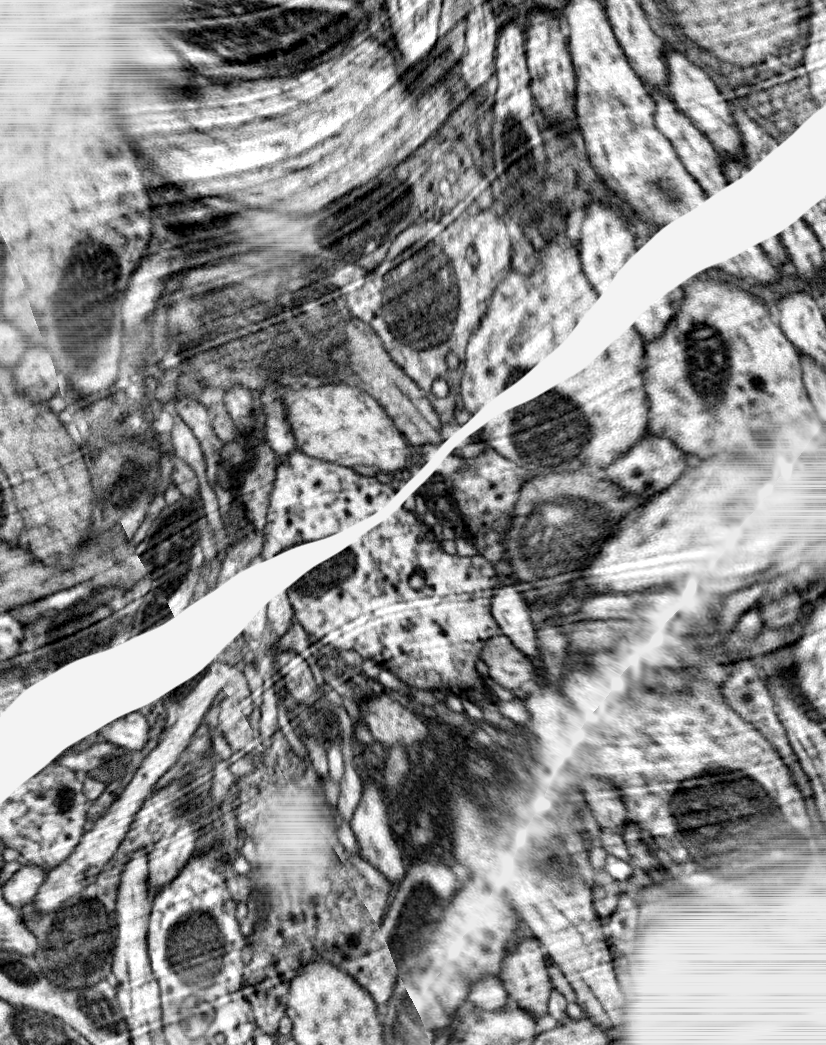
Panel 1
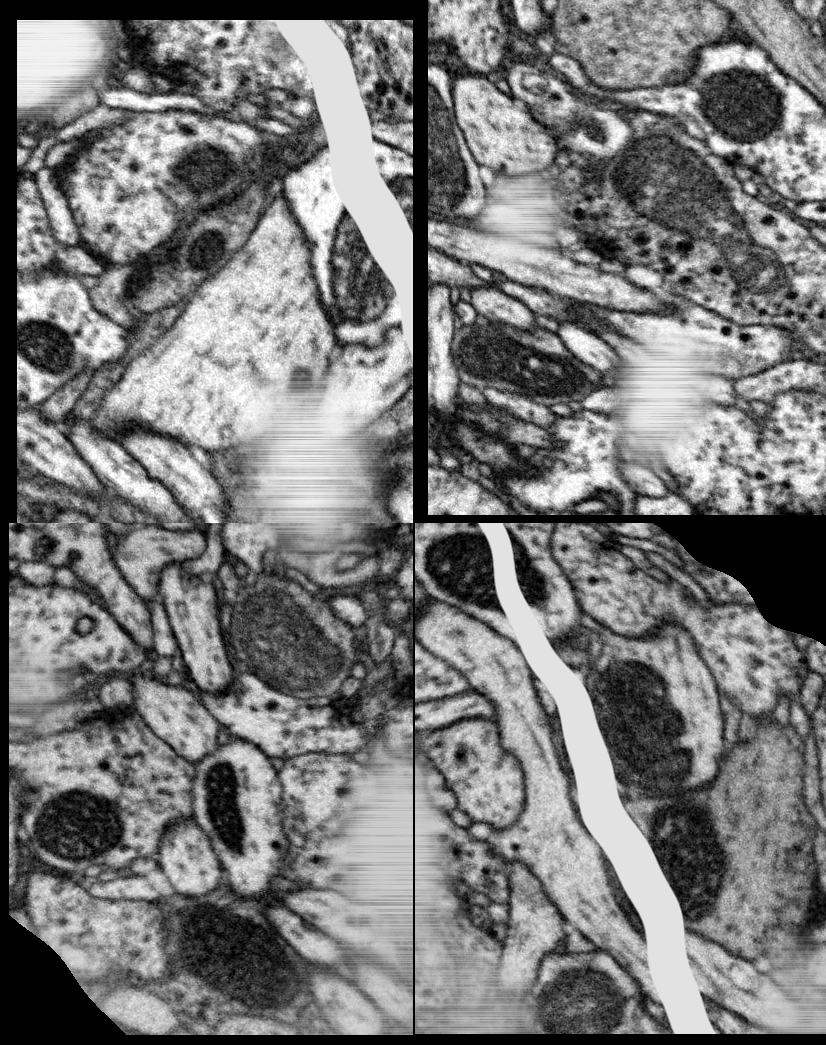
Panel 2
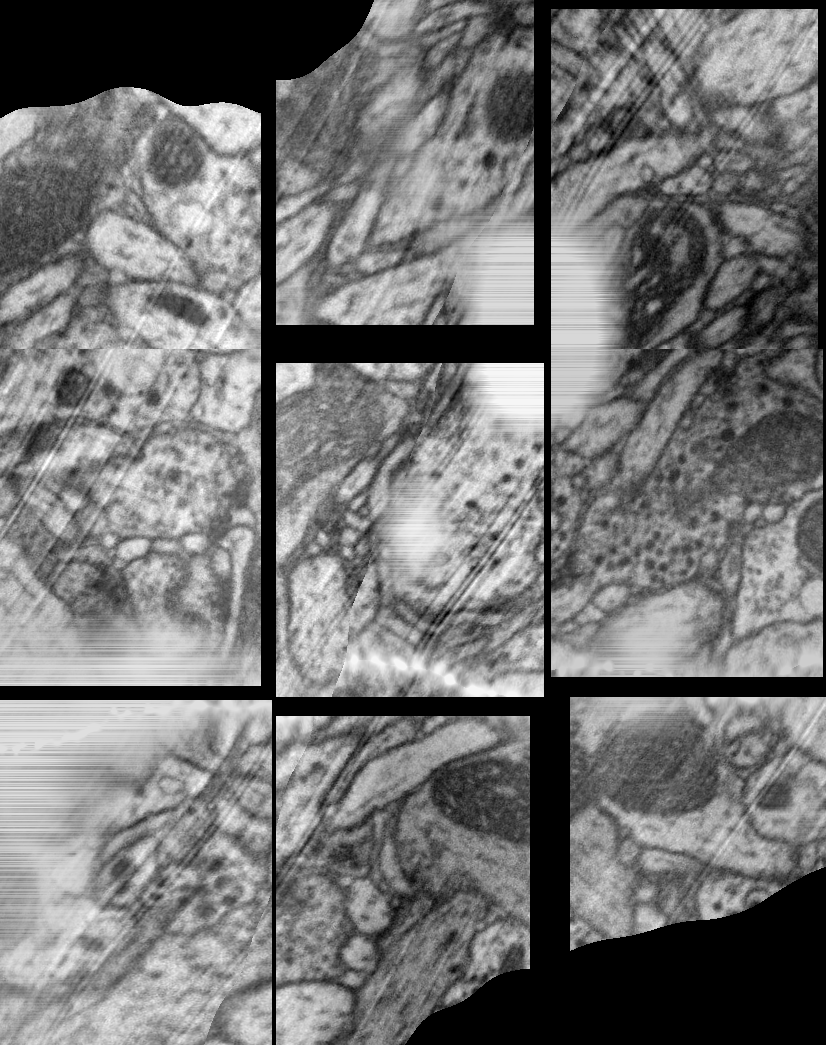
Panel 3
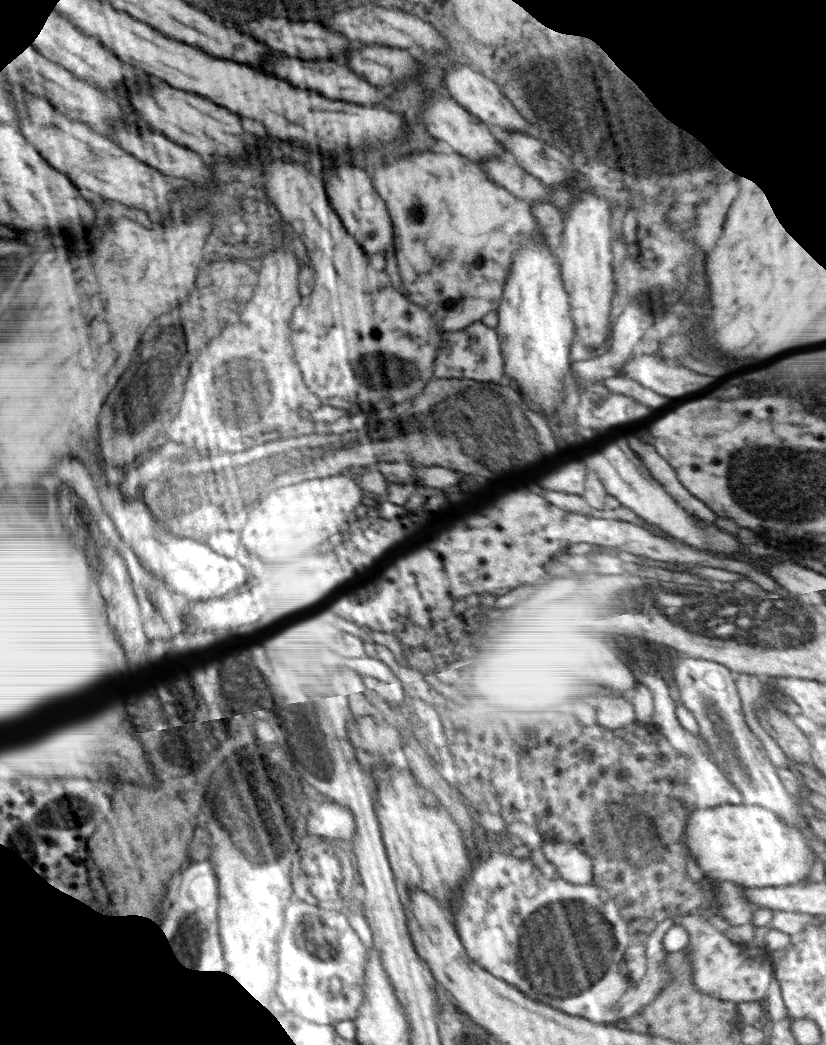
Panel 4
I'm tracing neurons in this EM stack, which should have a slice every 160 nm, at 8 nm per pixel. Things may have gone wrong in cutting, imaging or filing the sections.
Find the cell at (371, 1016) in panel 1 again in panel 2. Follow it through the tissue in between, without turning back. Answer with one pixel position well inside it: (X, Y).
(498, 132)

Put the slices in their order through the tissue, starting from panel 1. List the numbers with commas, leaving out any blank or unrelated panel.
1, 4, 3, 2

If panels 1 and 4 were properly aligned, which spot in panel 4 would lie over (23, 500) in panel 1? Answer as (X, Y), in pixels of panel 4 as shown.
(106, 781)

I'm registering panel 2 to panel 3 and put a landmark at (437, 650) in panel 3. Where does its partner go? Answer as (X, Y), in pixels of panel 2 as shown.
(497, 955)

